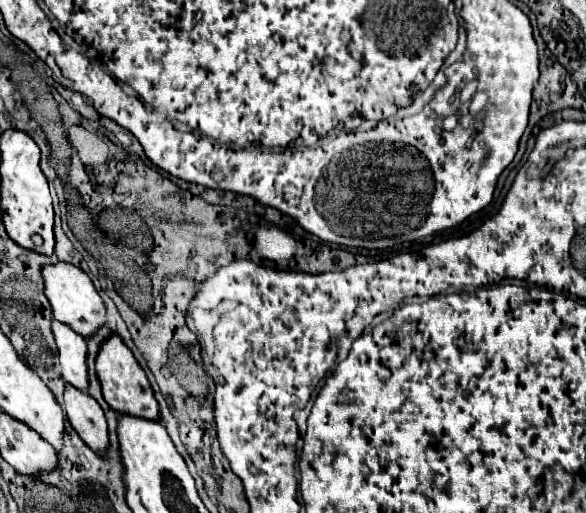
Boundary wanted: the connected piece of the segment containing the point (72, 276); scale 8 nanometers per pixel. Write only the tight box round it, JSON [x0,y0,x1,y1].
[42,262,106,338]

